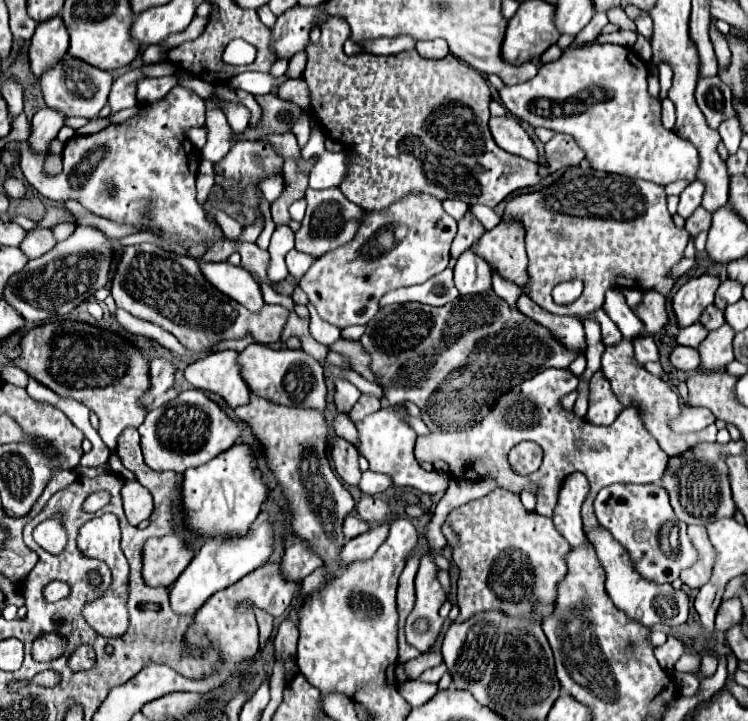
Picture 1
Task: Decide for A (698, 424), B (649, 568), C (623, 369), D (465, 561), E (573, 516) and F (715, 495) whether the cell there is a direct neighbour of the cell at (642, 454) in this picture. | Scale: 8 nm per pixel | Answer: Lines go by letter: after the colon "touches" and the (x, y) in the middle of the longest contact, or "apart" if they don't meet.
A: apart
B: touches (624, 483)
C: touches (648, 431)
D: touches (508, 490)
E: touches (586, 477)
F: touches (664, 471)

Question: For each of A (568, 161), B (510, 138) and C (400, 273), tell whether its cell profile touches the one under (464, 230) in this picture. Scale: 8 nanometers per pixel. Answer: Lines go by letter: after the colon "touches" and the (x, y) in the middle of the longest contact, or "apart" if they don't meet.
A: apart
B: apart
C: touches (453, 238)

